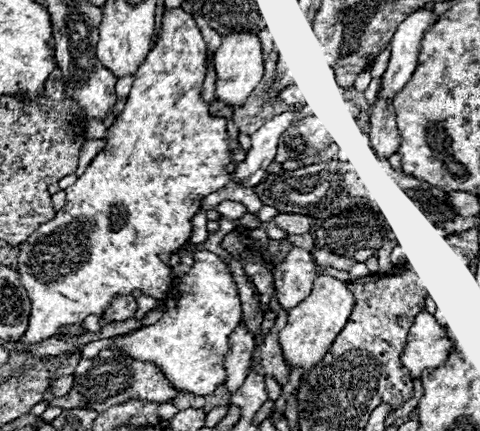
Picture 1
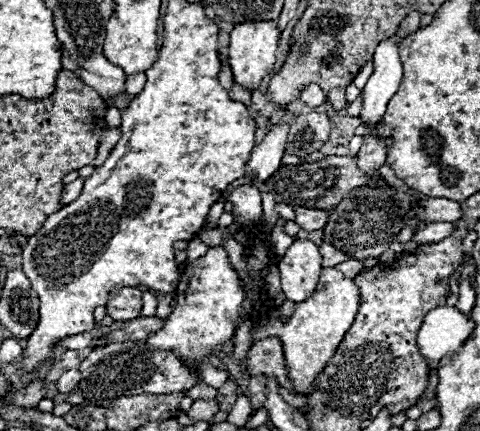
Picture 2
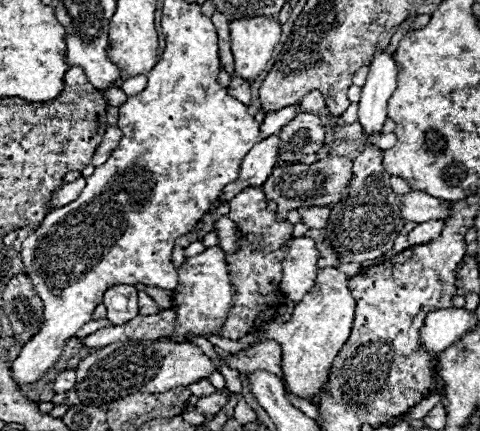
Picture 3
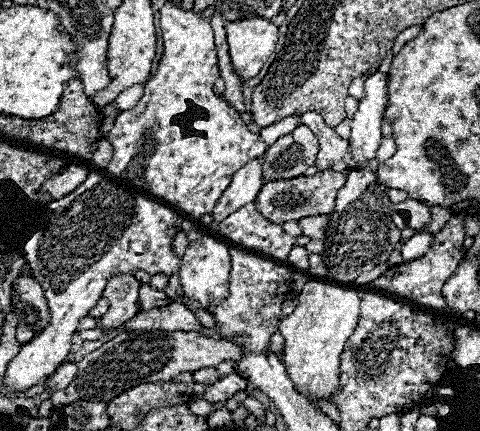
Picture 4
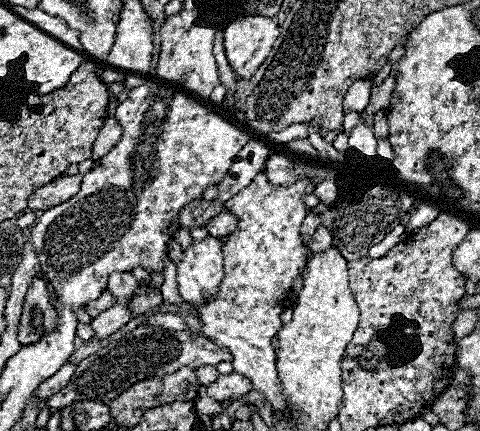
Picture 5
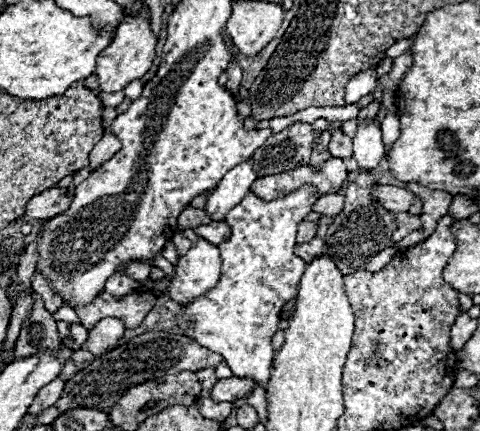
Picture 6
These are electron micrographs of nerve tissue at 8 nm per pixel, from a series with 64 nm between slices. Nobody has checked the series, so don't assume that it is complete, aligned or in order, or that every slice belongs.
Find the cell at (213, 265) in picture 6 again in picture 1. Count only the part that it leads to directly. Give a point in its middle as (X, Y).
(190, 342)

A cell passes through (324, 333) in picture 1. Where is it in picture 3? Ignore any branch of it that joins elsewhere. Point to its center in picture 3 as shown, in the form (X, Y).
(321, 324)

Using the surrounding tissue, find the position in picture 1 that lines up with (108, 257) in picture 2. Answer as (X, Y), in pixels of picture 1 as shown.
(99, 262)

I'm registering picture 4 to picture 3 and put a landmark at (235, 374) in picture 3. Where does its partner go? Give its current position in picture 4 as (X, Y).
(239, 364)

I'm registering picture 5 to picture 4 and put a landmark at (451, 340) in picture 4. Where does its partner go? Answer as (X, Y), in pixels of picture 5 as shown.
(448, 348)

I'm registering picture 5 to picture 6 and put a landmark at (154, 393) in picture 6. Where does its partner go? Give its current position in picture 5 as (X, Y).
(157, 386)

